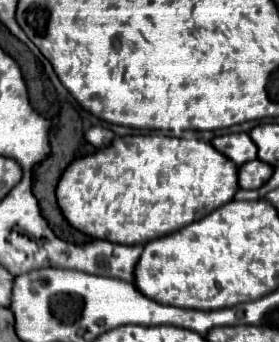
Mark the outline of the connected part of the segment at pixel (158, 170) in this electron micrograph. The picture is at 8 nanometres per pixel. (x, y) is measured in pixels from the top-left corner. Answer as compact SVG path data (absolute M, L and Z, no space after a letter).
M116 136L106 148L70 162L56 184L56 200L70 226L92 238L146 244L230 202L238 190L236 172L234 162L202 140Z

